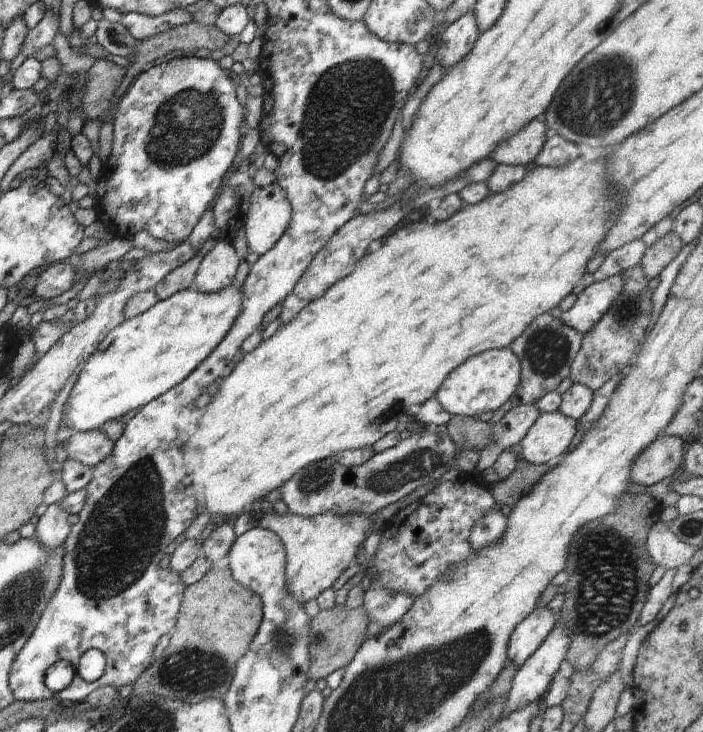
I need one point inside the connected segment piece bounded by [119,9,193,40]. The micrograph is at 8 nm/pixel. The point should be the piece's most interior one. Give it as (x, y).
(141, 27)

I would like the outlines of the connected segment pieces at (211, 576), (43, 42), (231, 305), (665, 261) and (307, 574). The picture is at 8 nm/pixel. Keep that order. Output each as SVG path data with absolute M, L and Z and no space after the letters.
M229 567L209 569L202 579L186 587L169 645L161 656L152 661L150 666L138 676L132 685L131 694L142 696L152 692L164 698L188 703L199 703L210 698L222 701L232 684L236 663L248 652L250 643L260 628L262 618L263 606L260 596L236 582Z
M49 8L44 14L44 18L32 30L27 30L22 45L22 50L27 57L34 59L42 48L53 44L54 36L59 32L59 17L60 11Z
M230 284L224 290L206 294L194 288L178 291L134 318L125 320L108 333L87 358L65 403L64 422L76 433L100 430L104 422L121 418L134 408L142 408L186 380L230 332L242 302L243 285Z
M672 230L654 246L646 249L639 264L648 281L658 276L680 254L683 245L680 236Z
M274 510L268 513L260 512L258 527L274 532L282 541L286 552L286 588L292 594L292 598L304 606L306 602L316 598L321 592L331 589L334 582L346 571L346 569L360 560L362 554L363 542L368 538L366 532L369 531L373 522L374 514L334 514L334 512L326 512L326 514L318 514L318 516L296 516L289 511L280 514Z

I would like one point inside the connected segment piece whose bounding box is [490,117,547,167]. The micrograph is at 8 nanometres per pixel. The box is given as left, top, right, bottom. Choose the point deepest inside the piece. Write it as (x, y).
(520, 149)

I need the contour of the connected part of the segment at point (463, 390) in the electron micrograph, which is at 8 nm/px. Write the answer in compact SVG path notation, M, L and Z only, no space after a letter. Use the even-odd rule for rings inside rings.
M509 347L492 349L469 358L452 370L442 382L435 398L440 406L454 416L470 416L479 419L488 411L496 411L506 404L520 384L520 362Z

